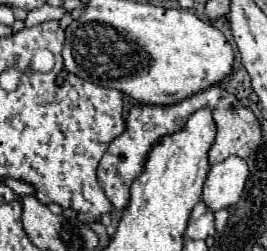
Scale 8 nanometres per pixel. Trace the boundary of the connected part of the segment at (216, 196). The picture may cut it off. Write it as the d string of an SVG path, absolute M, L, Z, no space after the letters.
M230 156L228 160L210 166L202 190L202 202L212 212L234 206L244 190L246 178L248 164L238 156Z

